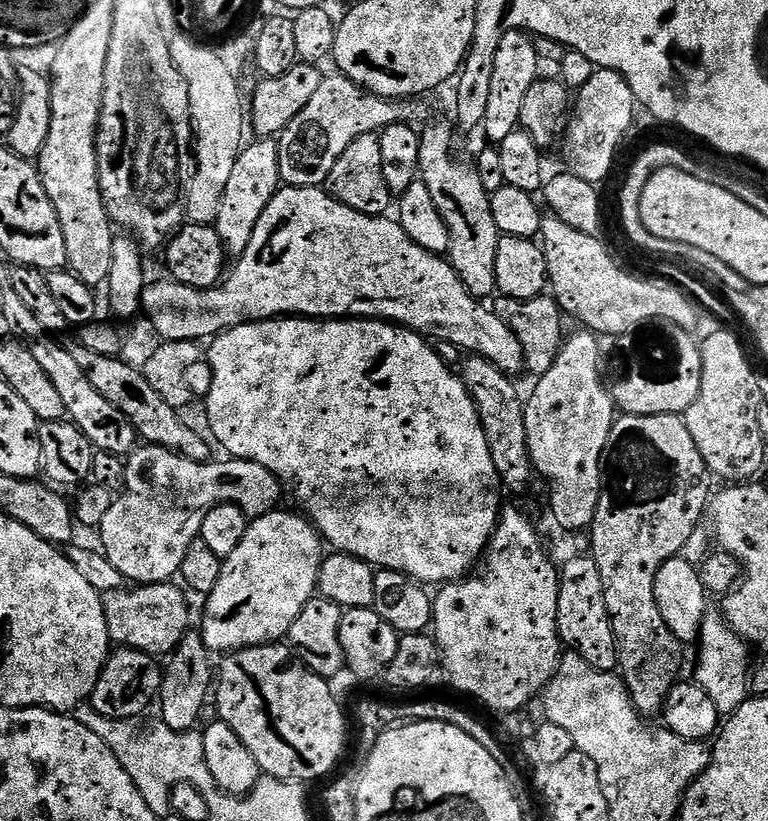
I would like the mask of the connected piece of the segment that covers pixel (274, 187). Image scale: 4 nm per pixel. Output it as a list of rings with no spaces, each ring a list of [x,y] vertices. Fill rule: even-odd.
[[[260,138],[255,142],[257,144],[249,143],[240,150],[240,157],[234,164],[230,182],[226,184],[226,194],[222,196],[222,206],[218,208],[218,218],[214,225],[227,255],[232,258],[240,257],[246,246],[250,246],[250,238],[254,238],[254,226],[258,226],[262,210],[270,206],[270,198],[274,198],[274,194],[282,187],[279,143],[272,138]]]

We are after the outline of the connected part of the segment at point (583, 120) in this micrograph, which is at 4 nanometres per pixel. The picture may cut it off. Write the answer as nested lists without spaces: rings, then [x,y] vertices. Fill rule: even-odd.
[[[597,69],[586,86],[578,90],[577,96],[564,132],[564,158],[571,175],[599,185],[611,172],[616,152],[632,124],[635,96],[629,83],[616,71],[608,69]]]

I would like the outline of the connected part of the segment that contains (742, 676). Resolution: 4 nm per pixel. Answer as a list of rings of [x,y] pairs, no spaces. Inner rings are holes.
[[[712,610],[705,615],[704,621],[700,624],[699,648],[700,661],[696,664],[695,683],[699,684],[702,690],[706,690],[706,694],[710,694],[714,706],[718,706],[721,714],[730,714],[738,710],[738,706],[742,706],[742,702],[750,696],[749,649],[745,641],[729,628],[728,621],[719,611]]]

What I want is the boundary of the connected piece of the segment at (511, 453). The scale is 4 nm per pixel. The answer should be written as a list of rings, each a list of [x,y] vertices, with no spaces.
[[[469,355],[462,364],[462,379],[476,403],[486,442],[490,446],[490,458],[494,458],[503,487],[512,492],[526,491],[532,484],[532,476],[534,480],[534,469],[526,438],[525,401],[522,396],[520,400],[519,390],[512,385],[515,384],[513,377],[498,370],[498,366],[486,358]]]

